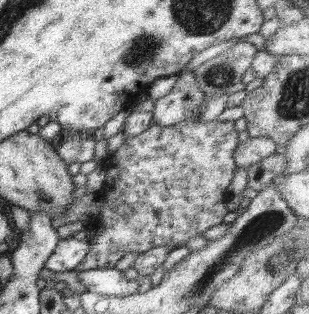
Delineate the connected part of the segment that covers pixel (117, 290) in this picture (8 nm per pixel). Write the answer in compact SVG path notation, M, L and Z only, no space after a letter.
M116 268L78 271L78 279L88 292L106 297L125 297L139 288L138 281L127 280L125 274Z

